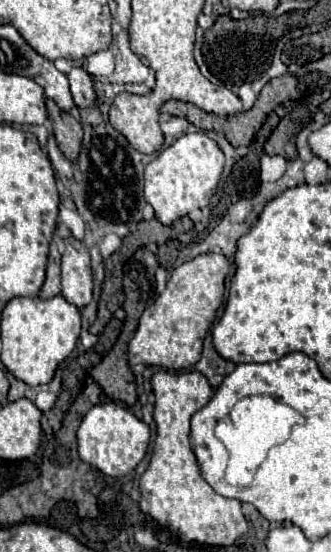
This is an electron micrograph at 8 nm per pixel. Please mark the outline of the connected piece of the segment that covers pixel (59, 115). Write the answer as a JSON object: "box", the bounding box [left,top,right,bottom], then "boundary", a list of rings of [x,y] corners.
{"box":[48,102,82,162],"boundary":[[[54,102],[50,104],[52,104],[52,112],[48,114],[48,120],[52,124],[52,132],[56,136],[58,148],[64,152],[68,160],[76,162],[82,142],[82,124],[70,112],[60,110]]]}

